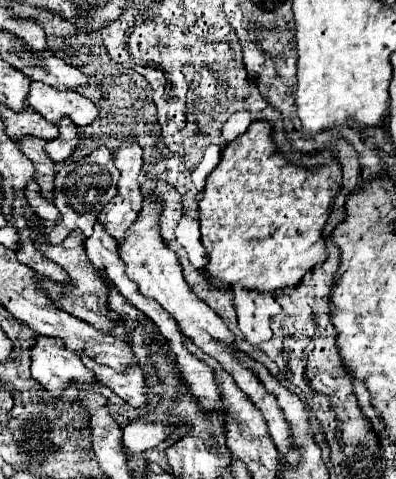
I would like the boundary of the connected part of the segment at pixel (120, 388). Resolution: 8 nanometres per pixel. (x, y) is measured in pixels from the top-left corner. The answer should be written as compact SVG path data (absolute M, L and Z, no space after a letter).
M81 356L81 358L83 358L83 364L89 370L95 372L97 382L111 388L129 406L133 406L137 410L147 406L147 394L143 390L145 388L145 378L143 378L141 368L129 368L125 374L121 374L121 372L115 372L113 368L109 368L109 366L93 362L89 356Z

